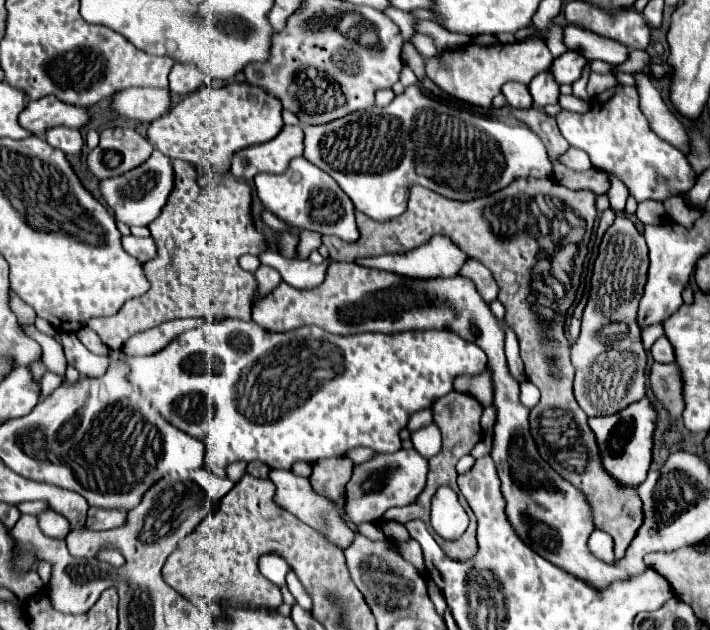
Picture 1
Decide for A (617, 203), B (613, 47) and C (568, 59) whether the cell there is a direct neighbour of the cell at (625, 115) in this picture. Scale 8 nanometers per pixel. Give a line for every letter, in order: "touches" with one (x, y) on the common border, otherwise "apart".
A: touches (621, 182)
B: apart
C: apart

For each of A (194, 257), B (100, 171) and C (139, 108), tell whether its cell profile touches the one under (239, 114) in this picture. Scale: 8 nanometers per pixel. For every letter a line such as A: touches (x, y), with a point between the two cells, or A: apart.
A: touches (196, 172)
B: touches (149, 142)
C: touches (158, 116)

